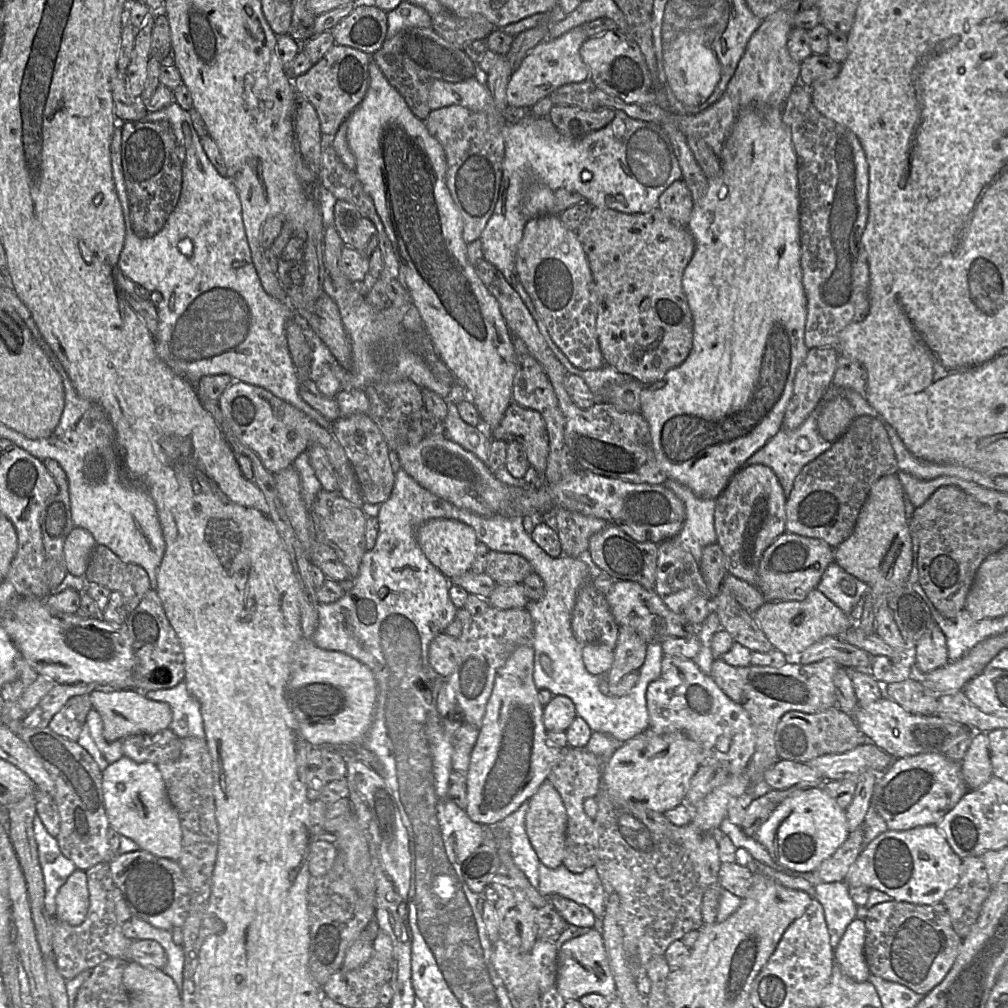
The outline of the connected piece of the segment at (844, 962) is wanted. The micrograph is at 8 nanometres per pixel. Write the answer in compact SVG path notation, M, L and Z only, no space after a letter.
M855 918L834 950L835 962L842 972L857 982L868 981L871 974L864 953L865 938L865 921Z

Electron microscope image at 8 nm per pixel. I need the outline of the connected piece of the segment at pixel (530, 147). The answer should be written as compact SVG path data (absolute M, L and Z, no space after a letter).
M615 111L614 119L607 126L578 141L561 136L548 117L534 117L530 112L519 123L506 123L503 136L505 156L500 194L494 212L479 238L484 259L493 264L520 295L547 345L568 374L580 376L597 397L597 402L607 402L606 388L609 385L623 384L634 378L618 372L608 364L595 370L583 370L571 364L552 341L518 278L515 258L528 222L521 212L522 198L527 187L538 181L553 191L561 188L574 190L581 194L591 207L627 214L648 212L658 206L659 196L671 183L682 179L682 171L672 144L661 125L631 118L623 111Z

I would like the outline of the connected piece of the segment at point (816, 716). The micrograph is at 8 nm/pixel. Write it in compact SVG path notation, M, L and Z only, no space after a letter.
M837 707L816 713L789 711L780 718L775 732L779 760L808 762L818 756L845 753L861 744L871 743L873 741L860 731L854 719Z

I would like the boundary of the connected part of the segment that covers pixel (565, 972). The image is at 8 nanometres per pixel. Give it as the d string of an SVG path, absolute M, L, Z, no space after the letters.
M590 928L585 934L559 945L556 986L566 1001L580 999L590 993L598 993L609 999L617 995L600 928Z

